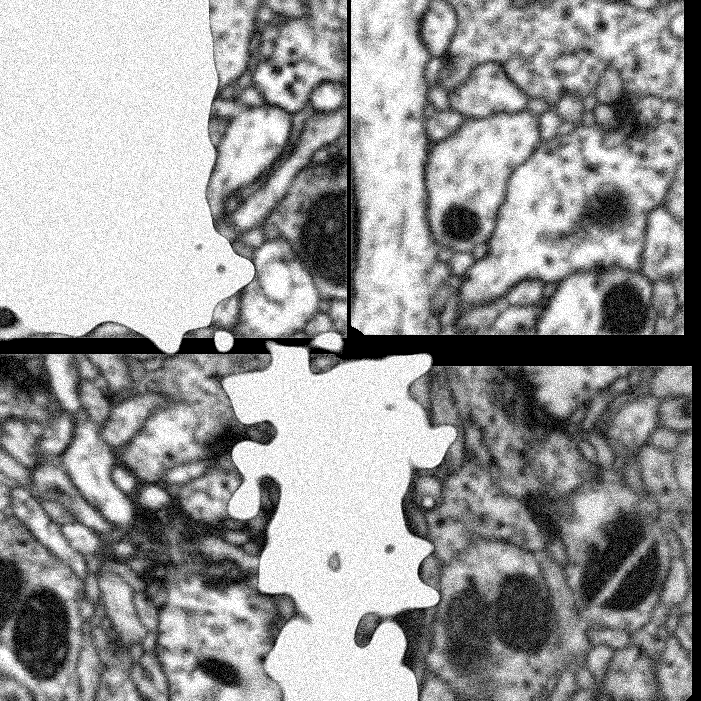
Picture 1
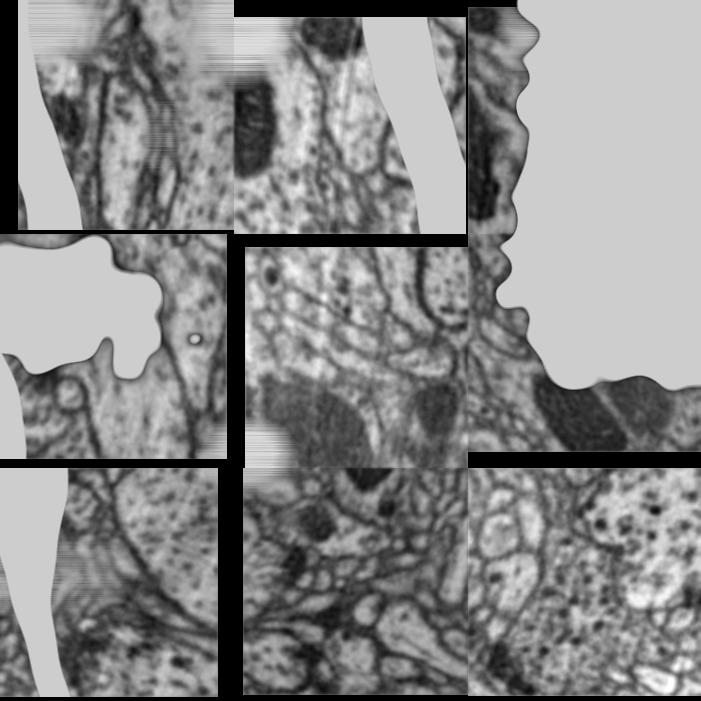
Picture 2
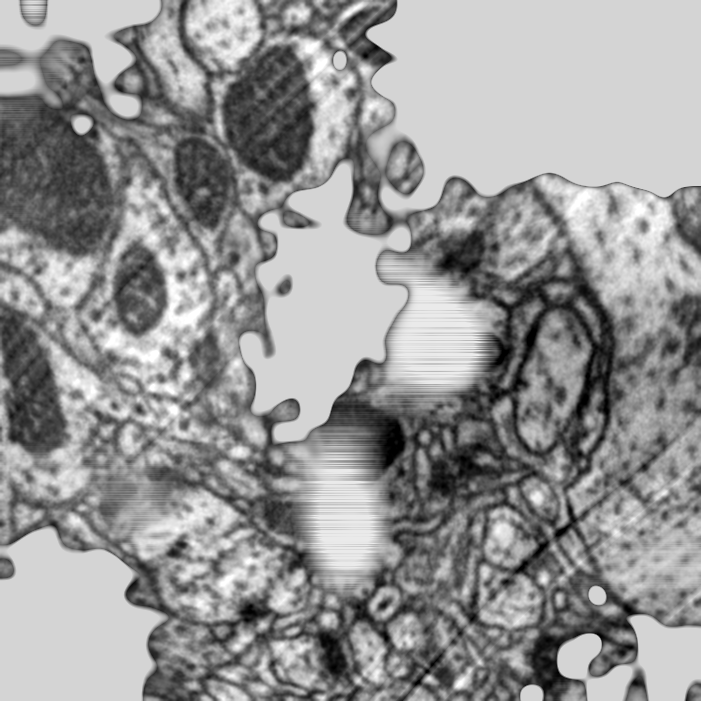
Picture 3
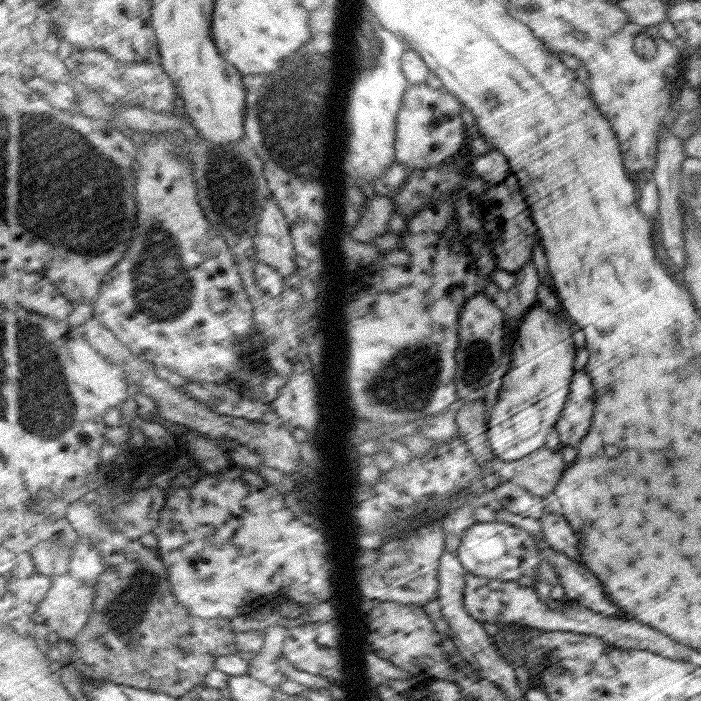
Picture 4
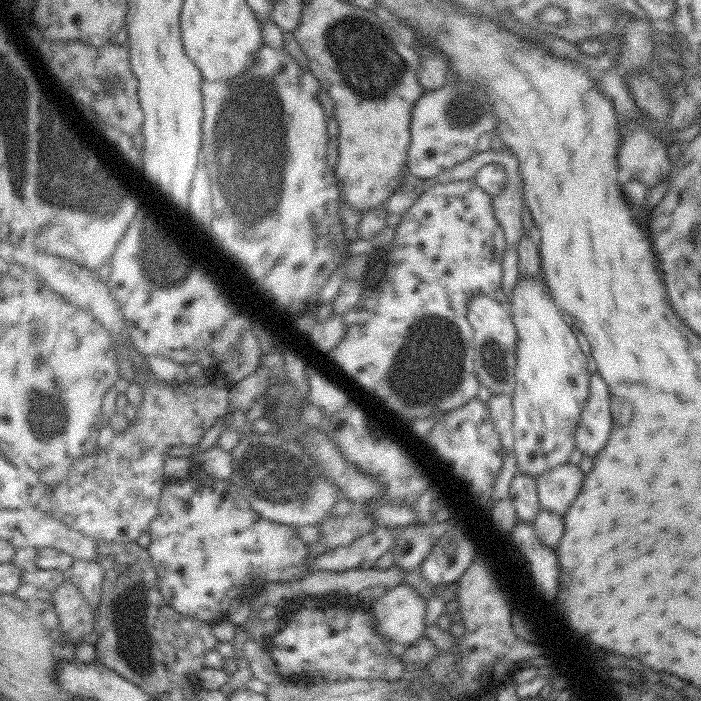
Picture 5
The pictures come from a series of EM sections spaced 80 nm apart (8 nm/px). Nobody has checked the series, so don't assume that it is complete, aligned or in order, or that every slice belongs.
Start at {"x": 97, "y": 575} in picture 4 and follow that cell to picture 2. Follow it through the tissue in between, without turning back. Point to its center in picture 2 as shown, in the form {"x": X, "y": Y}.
{"x": 532, "y": 513}

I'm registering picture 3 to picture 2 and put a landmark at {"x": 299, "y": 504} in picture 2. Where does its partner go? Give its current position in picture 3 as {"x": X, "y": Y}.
{"x": 292, "y": 505}

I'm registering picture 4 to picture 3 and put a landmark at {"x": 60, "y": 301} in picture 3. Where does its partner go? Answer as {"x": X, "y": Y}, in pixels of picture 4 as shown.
{"x": 80, "y": 299}

